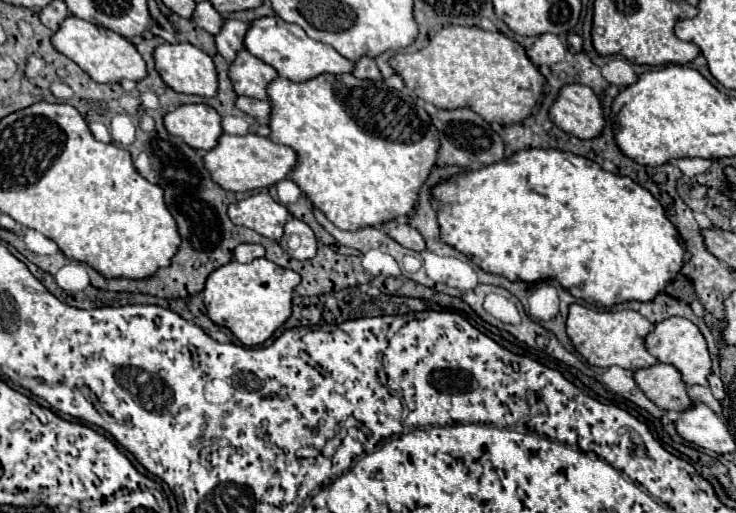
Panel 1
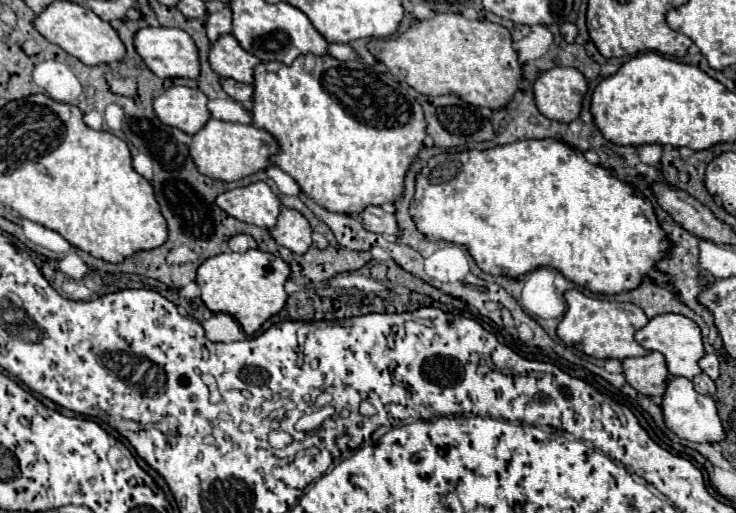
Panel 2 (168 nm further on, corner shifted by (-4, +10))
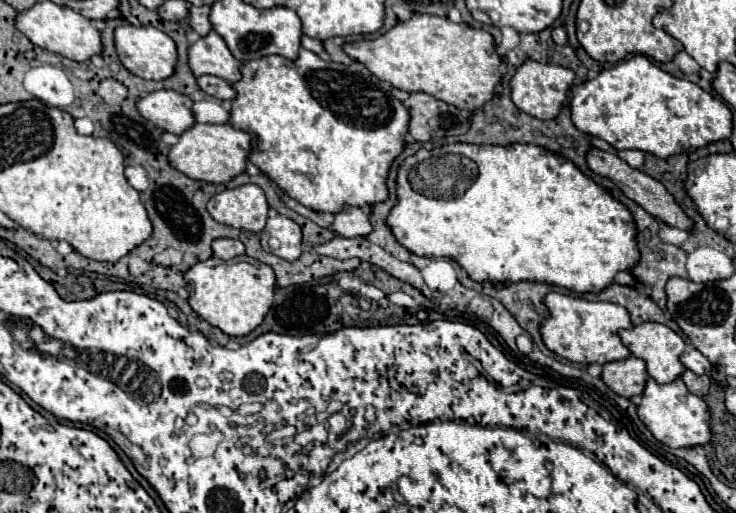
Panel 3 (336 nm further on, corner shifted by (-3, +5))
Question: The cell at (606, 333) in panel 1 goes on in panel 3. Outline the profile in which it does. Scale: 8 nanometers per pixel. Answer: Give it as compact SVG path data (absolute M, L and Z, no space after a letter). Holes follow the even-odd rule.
M549 293L543 299L545 307L549 309L549 317L541 323L541 337L545 345L557 353L559 357L573 361L573 363L611 363L619 359L627 359L631 351L621 343L619 329L631 329L631 317L627 309L615 303L593 303L577 297L569 297L563 293Z

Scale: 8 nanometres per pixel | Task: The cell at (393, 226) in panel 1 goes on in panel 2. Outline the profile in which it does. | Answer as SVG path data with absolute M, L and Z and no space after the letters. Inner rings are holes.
M368 206L368 208L364 208L360 212L360 222L370 232L396 236L396 220L392 220L392 214L384 212L380 206Z

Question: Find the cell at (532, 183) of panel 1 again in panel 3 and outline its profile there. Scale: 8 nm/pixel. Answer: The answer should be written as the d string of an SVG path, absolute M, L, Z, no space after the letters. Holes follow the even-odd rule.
M451 143L435 149L419 149L413 157L407 157L399 167L397 175L397 197L399 203L391 209L387 223L397 237L397 241L423 257L453 257L471 279L475 281L543 281L549 285L559 285L577 293L599 293L607 289L607 285L615 283L615 275L619 271L631 271L639 263L639 249L635 249L635 221L631 221L631 211L617 199L609 195L609 191L597 185L591 177L587 177L573 161L559 157L537 145L469 145L469 143Z

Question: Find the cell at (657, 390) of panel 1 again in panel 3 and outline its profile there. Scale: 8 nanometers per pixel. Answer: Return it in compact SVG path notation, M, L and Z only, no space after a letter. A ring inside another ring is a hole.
M627 357L621 361L611 361L603 365L601 379L621 397L639 397L643 395L645 383L649 379L647 365L639 357Z

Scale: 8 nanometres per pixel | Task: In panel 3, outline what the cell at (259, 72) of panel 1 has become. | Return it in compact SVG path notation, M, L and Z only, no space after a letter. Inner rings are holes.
M211 31L207 37L201 37L189 49L189 67L195 77L215 75L225 81L239 81L239 65L241 61L231 55L223 37Z

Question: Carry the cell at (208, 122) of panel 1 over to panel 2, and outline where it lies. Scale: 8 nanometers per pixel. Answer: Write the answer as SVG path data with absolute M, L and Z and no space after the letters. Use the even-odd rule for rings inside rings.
M172 86L154 98L154 112L162 124L180 128L186 134L196 134L208 120L208 98L194 88Z

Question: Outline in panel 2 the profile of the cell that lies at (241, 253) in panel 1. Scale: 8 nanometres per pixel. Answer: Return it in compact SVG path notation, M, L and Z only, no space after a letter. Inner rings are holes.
M238 234L238 236L232 236L232 238L228 240L228 248L230 248L232 252L246 252L246 250L256 248L256 246L258 246L256 240L254 240L252 236L248 236L248 234Z

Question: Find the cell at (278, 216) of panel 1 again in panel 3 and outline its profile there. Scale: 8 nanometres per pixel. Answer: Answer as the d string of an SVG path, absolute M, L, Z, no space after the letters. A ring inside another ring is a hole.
M241 185L213 195L207 203L207 211L219 223L259 233L265 229L269 203L261 187Z

